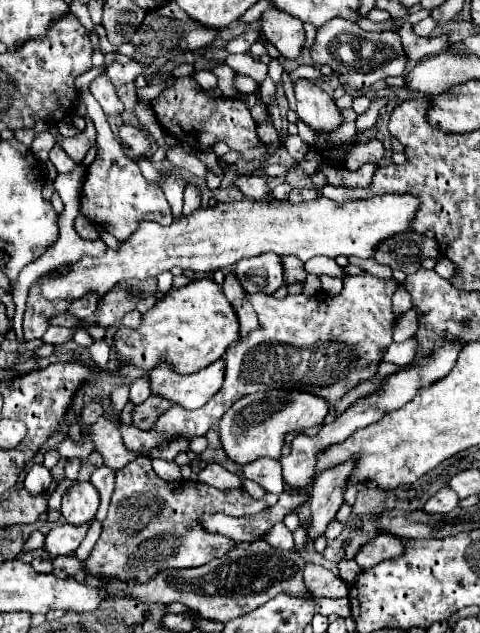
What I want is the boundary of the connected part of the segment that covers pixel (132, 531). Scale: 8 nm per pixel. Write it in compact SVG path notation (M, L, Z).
M137 458L117 470L115 492L111 496L107 518L103 520L103 534L89 558L79 560L77 556L57 556L53 566L65 570L67 576L87 572L91 576L101 576L103 580L119 578L121 582L129 582L131 578L135 582L149 582L149 578L161 570L197 568L225 556L237 546L235 542L229 542L229 538L221 538L221 534L201 530L201 514L223 512L229 516L251 516L265 510L265 506L271 506L269 496L255 500L245 490L223 492L193 480L165 482L159 476L155 478L149 458Z

